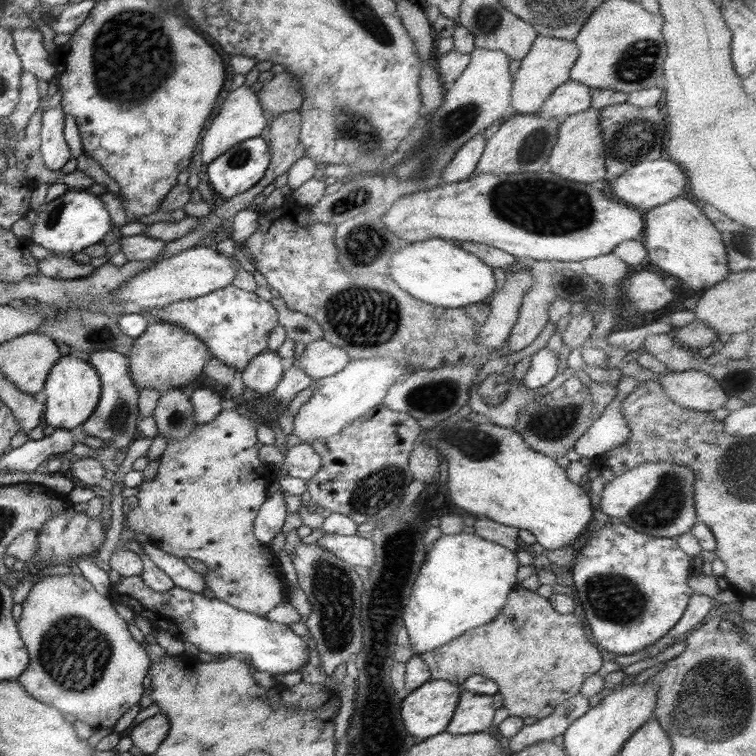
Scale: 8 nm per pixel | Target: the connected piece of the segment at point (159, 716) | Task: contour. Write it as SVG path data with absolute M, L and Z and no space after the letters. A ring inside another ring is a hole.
M156 713L133 726L129 737L132 746L140 750L143 755L152 755L163 742L167 730L169 730L169 719L163 713Z

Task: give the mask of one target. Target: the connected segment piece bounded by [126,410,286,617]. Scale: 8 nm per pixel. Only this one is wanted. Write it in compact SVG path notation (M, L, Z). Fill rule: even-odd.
M220 410L220 414L217 414L217 417L211 420L211 422L207 422L206 424L197 423L192 428L192 432L187 437L182 438L182 440L167 441L167 447L158 458L159 466L157 467L155 478L148 482L141 482L141 485L137 487L139 490L135 497L138 501L130 506L126 520L127 526L134 534L147 533L149 535L149 542L157 548L160 548L160 550L163 550L166 554L171 554L178 560L192 558L204 564L207 567L207 572L203 575L203 580L205 580L207 590L213 592L215 599L226 602L237 610L256 613L264 617L275 604L286 602L286 600L283 600L285 598L285 579L281 574L282 571L280 570L276 554L265 543L259 542L254 537L252 531L253 519L256 517L261 503L265 502L267 498L266 489L271 482L275 481L275 473L273 470L257 458L258 448L259 443L256 440L256 425L252 420L247 419L241 414L237 414L235 410Z

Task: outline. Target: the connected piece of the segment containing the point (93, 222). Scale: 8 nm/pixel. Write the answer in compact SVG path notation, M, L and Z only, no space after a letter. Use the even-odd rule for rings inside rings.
M85 187L68 188L61 196L48 202L43 212L30 209L24 219L31 226L31 235L26 239L28 243L37 244L58 256L71 256L99 243L113 228L101 198L89 193Z

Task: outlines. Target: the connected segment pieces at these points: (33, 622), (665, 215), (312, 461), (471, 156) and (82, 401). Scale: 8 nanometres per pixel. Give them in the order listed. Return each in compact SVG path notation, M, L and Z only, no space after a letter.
M75 570L67 575L45 576L31 586L20 605L22 610L16 625L29 664L21 670L16 681L28 696L56 708L68 723L80 720L95 729L111 729L126 710L139 703L146 693L143 678L147 676L149 657L145 648L131 637L127 624L117 615L111 600L101 596L83 576Z
M687 195L683 198L677 196L661 206L642 211L642 220L644 223L642 243L647 253L646 262L651 262L652 269L667 280L681 282L682 287L687 289L705 291L713 284L721 282L731 272L727 266L726 250L719 232L712 226L712 222L703 214L700 207Z
M310 444L291 446L284 457L281 468L287 471L288 476L305 482L321 468L321 458L312 450Z
M475 135L469 141L463 143L460 149L453 155L451 162L441 170L439 184L451 184L469 176L478 163L485 146L486 139L482 135Z
M74 353L60 356L49 369L43 385L45 403L42 415L47 425L53 430L61 428L69 431L81 425L93 413L97 405L100 386L101 383L95 369L84 357Z

